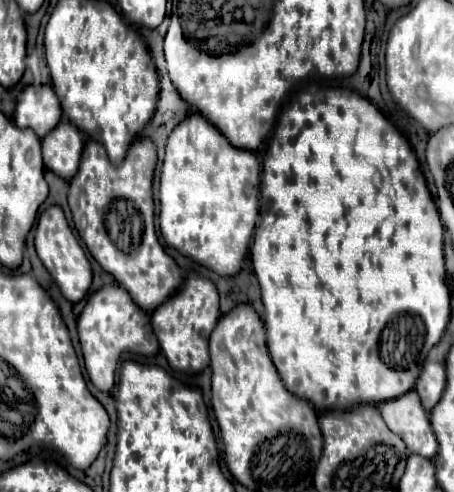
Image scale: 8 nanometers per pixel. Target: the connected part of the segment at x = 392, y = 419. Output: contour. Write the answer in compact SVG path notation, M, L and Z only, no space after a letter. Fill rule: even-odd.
M414 389L408 391L408 395L400 395L400 399L378 403L378 409L386 425L404 439L410 453L418 453L428 459L436 455L438 451L436 435L432 435L428 411L420 407L420 397L416 395Z

